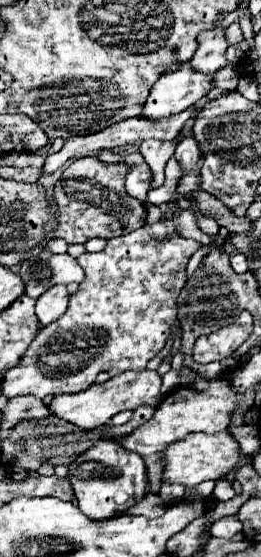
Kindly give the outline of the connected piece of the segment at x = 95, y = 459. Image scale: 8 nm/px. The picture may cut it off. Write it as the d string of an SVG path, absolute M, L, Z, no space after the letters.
M100 440L98 446L94 444L68 466L68 474L80 510L94 520L128 512L128 508L138 504L148 492L148 476L142 456L124 450L116 440Z

